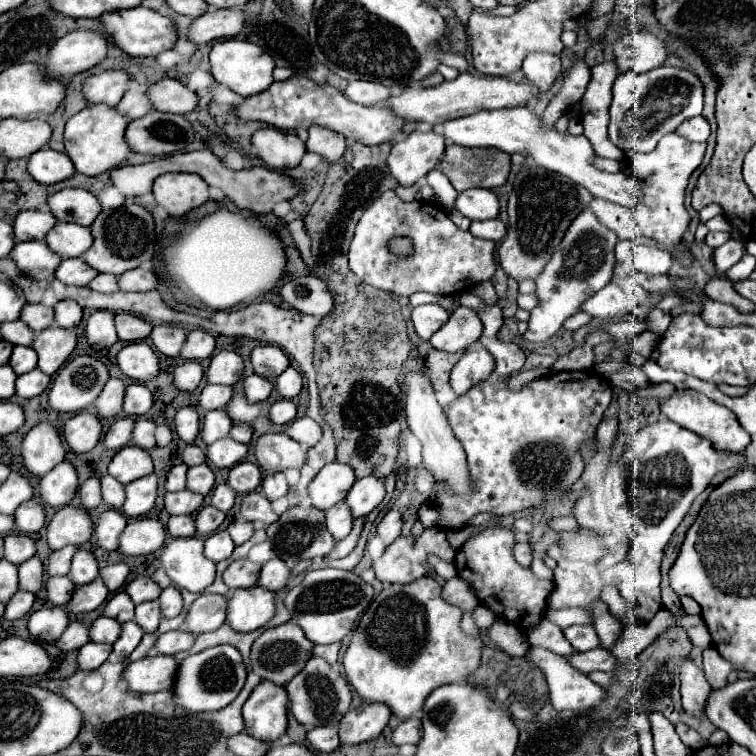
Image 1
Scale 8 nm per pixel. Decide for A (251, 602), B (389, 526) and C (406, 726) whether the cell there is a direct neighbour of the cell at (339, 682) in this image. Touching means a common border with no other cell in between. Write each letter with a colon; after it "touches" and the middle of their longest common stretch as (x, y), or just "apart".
A: apart
B: apart
C: apart

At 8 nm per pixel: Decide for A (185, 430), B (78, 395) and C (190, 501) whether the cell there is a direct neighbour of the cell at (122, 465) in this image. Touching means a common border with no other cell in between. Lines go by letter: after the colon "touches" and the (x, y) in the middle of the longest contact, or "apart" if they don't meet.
A: apart
B: apart
C: apart

